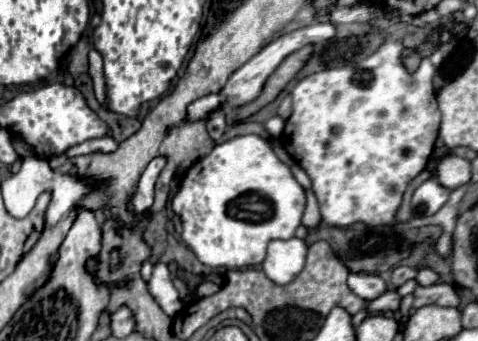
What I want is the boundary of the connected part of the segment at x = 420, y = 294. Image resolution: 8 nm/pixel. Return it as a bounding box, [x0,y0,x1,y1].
[414,283,460,309]

